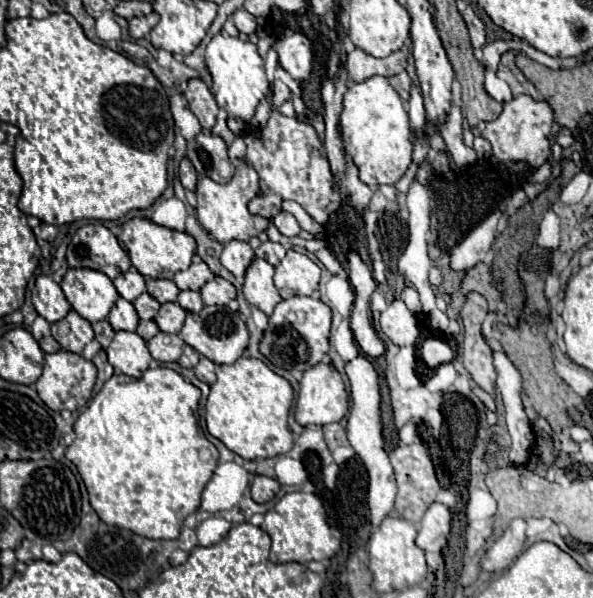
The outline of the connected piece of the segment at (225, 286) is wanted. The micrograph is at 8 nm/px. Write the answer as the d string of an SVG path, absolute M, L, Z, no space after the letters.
M215 276L201 288L201 298L205 306L225 306L235 298L235 286L227 280Z

